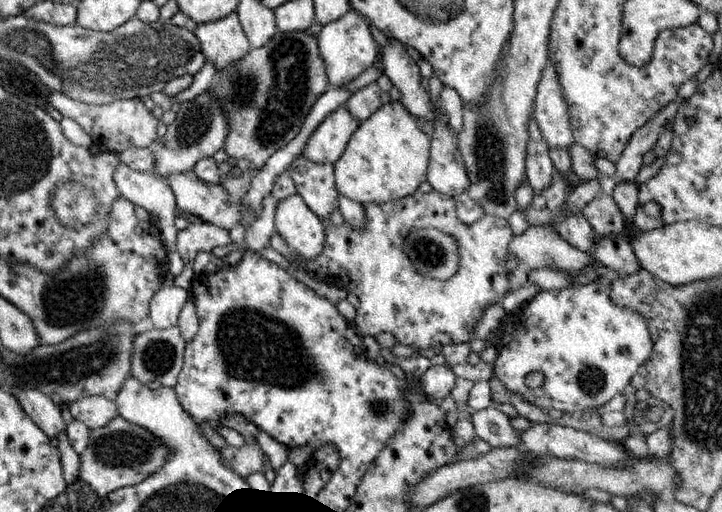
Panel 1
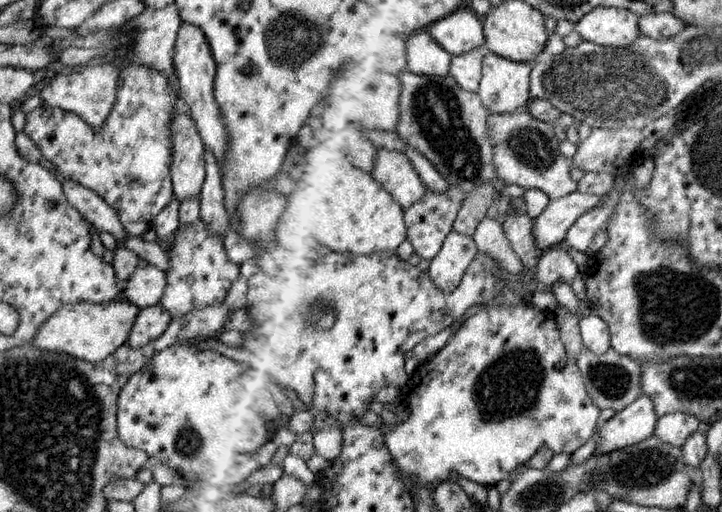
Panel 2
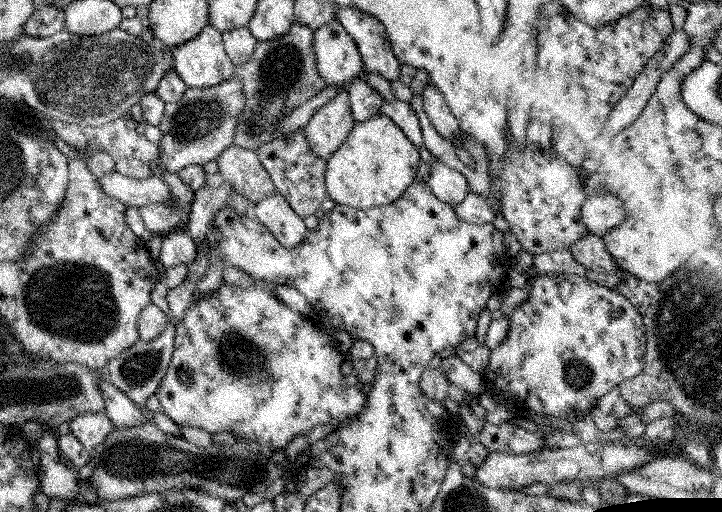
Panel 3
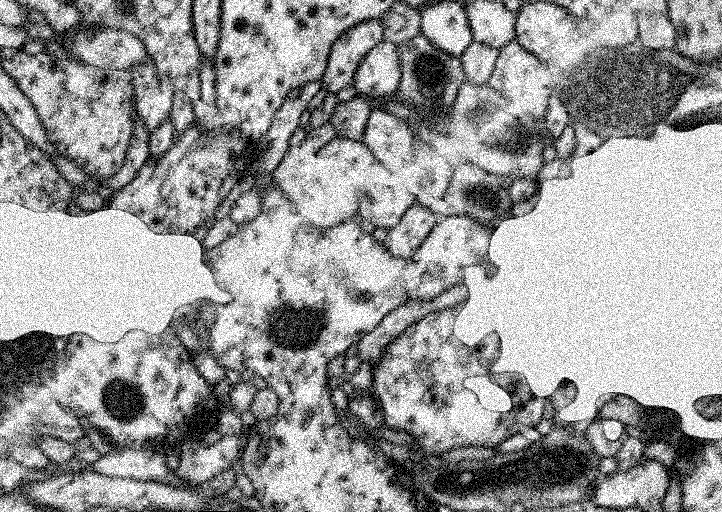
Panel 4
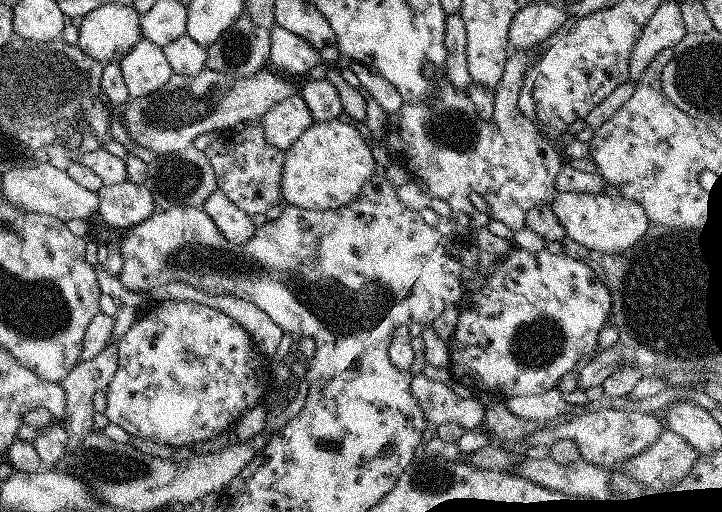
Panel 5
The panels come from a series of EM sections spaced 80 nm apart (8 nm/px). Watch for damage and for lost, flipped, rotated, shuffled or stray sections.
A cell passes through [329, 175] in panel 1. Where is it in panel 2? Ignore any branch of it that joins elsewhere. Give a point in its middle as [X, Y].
[429, 222]

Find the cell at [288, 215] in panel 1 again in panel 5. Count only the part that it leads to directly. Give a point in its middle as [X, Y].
[233, 226]

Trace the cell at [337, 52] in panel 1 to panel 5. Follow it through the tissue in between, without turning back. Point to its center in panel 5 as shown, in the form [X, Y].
[290, 56]

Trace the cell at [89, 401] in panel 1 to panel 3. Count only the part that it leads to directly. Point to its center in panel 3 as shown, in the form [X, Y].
[89, 430]

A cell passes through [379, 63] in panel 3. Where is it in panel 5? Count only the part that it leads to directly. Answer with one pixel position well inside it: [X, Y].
[294, 13]

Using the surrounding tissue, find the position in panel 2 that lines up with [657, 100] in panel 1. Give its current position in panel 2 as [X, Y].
[86, 179]

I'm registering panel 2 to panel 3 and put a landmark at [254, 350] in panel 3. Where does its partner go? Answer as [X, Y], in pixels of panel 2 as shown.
[496, 380]

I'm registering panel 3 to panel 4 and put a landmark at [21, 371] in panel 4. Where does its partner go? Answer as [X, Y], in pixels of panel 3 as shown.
[692, 342]

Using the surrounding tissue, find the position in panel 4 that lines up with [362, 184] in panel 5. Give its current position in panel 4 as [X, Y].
[282, 197]

